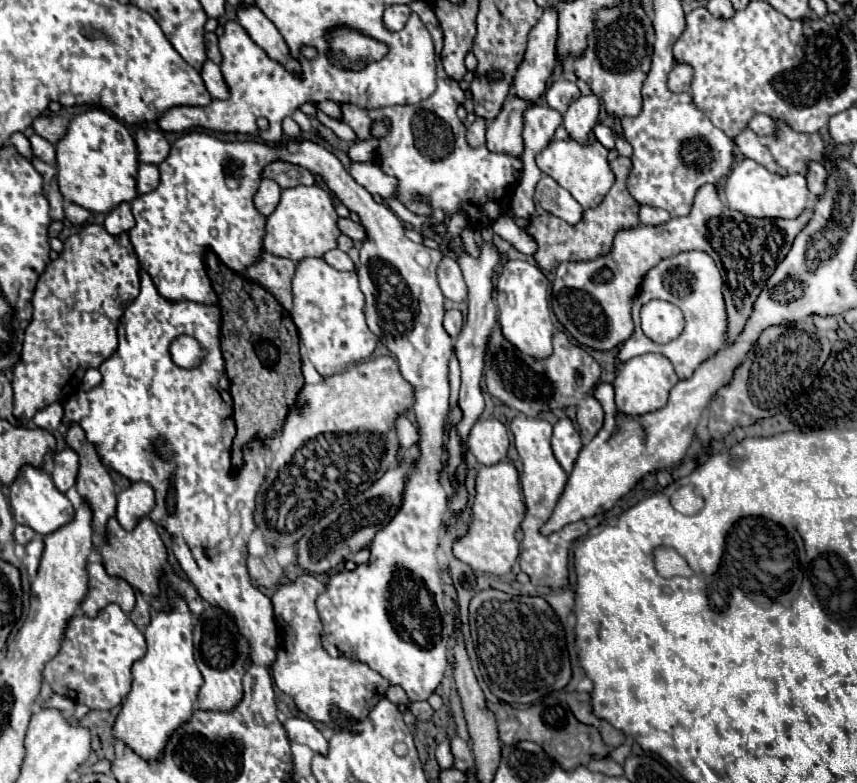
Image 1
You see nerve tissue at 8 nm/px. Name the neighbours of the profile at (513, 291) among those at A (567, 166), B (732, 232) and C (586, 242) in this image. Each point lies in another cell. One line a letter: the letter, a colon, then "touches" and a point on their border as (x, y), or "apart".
A: apart
B: touches (548, 299)
C: touches (538, 267)

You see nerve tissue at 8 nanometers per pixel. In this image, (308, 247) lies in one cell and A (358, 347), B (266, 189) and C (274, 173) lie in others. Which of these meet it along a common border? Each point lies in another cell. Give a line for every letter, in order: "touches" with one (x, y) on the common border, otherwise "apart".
A: touches (309, 256)
B: touches (277, 204)
C: touches (298, 184)

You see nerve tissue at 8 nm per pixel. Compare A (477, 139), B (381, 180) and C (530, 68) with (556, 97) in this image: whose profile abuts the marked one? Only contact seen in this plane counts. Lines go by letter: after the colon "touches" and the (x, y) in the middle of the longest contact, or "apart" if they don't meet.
A: apart
B: apart
C: touches (544, 93)

